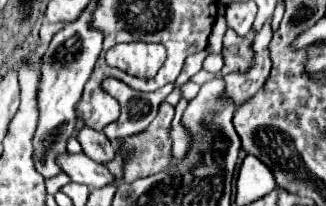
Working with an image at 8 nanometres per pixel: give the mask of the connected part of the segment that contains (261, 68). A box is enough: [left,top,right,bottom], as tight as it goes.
[224,22,272,108]

